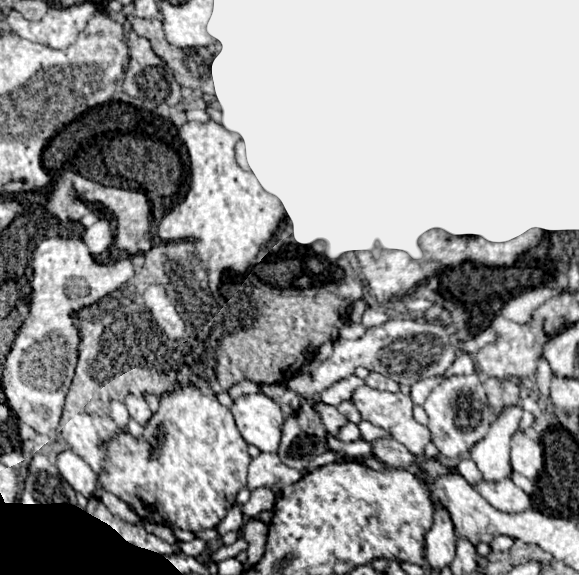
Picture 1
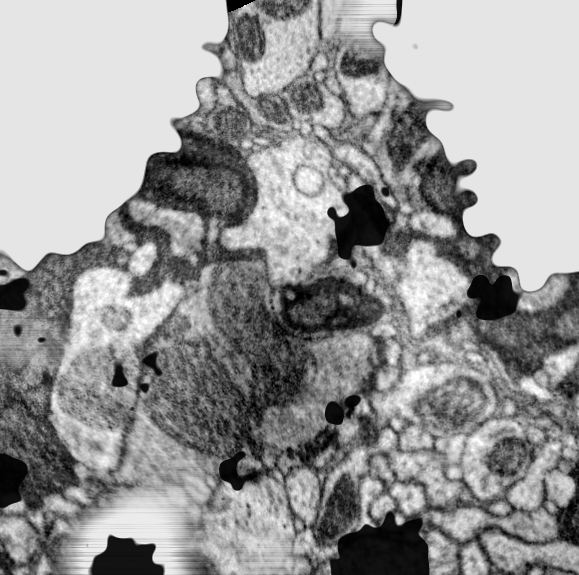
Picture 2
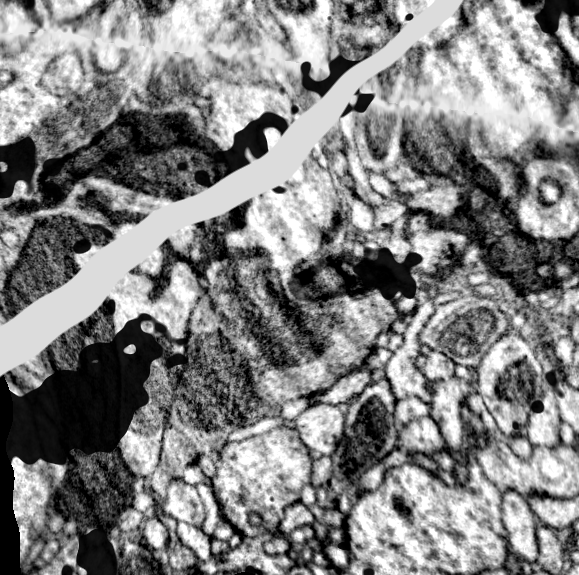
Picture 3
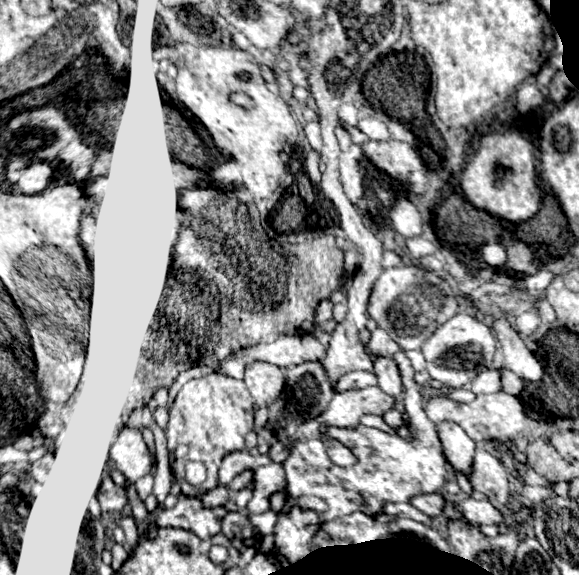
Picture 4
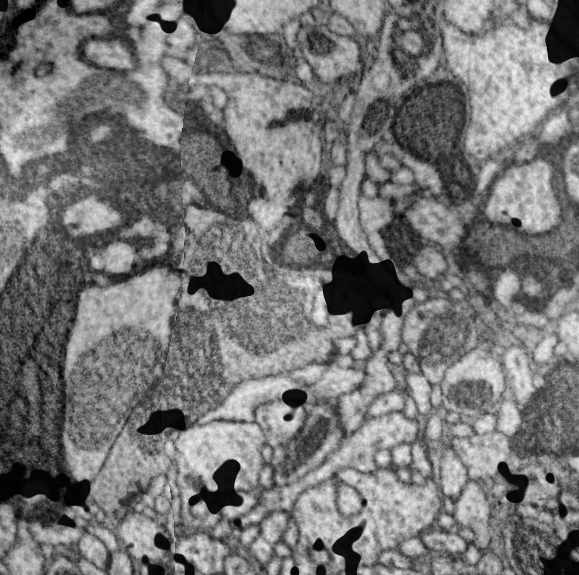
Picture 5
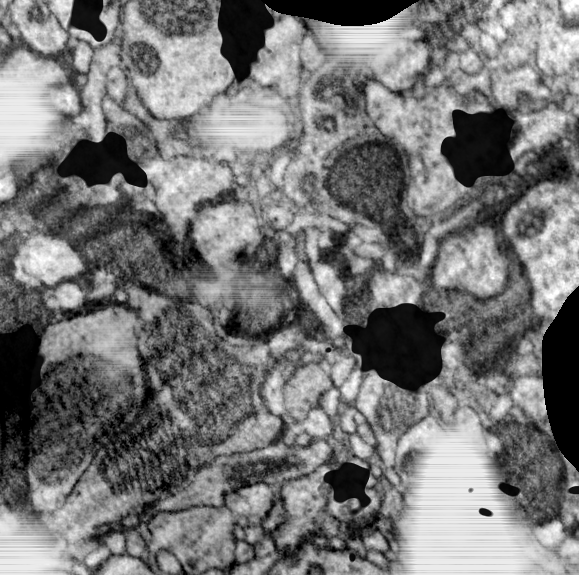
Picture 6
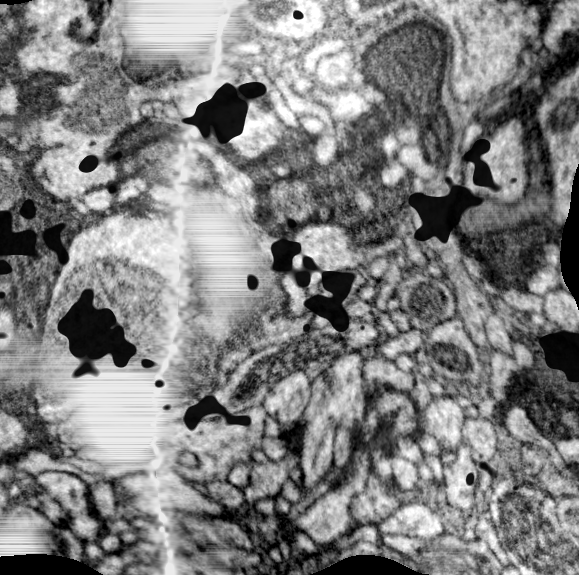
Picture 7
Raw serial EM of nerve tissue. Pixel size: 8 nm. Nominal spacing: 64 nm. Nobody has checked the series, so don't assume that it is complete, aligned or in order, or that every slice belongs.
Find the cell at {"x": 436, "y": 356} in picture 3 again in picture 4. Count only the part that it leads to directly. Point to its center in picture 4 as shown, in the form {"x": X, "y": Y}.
{"x": 381, "y": 345}

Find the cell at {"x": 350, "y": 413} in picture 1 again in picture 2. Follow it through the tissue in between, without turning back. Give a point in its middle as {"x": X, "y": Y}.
{"x": 379, "y": 465}

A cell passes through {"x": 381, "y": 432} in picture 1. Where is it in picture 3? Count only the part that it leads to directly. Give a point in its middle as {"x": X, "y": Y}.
{"x": 445, "y": 408}

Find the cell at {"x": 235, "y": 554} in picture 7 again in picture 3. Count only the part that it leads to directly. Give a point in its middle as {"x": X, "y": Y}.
{"x": 301, "y": 573}

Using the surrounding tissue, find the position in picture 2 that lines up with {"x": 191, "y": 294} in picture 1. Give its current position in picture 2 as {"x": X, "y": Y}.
{"x": 250, "y": 325}

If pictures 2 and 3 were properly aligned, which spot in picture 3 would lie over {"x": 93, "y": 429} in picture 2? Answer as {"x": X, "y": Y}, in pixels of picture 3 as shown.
{"x": 144, "y": 438}

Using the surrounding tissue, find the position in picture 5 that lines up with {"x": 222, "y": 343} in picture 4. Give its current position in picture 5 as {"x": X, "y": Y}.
{"x": 224, "y": 384}

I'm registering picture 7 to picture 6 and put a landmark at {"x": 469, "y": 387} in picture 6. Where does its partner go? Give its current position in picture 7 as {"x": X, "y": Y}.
{"x": 495, "y": 300}

